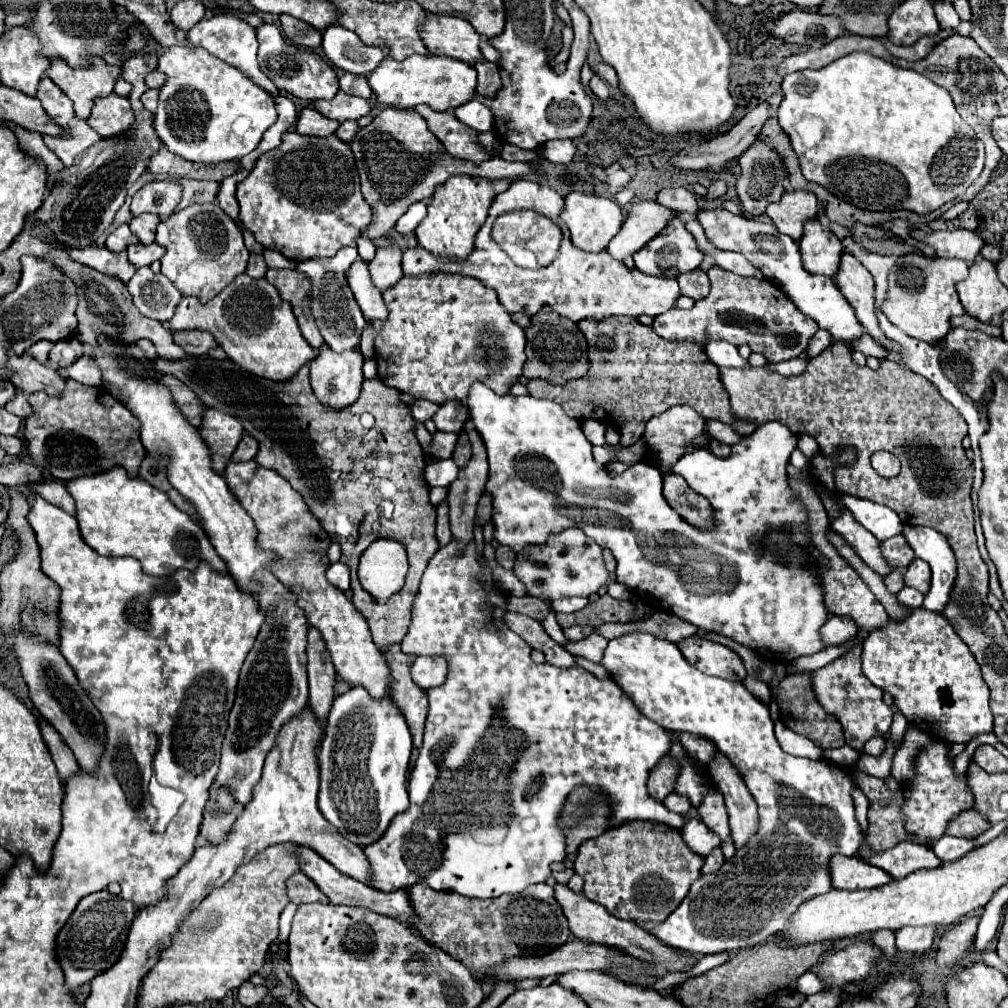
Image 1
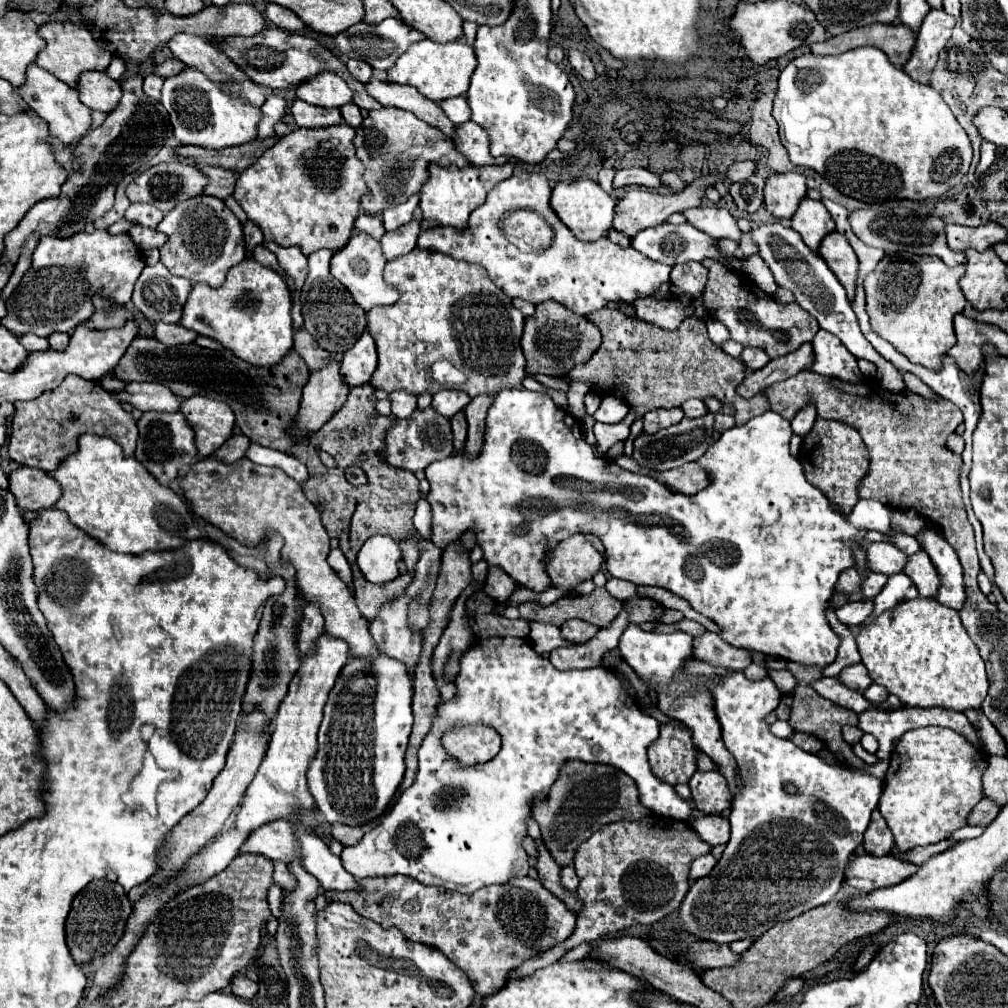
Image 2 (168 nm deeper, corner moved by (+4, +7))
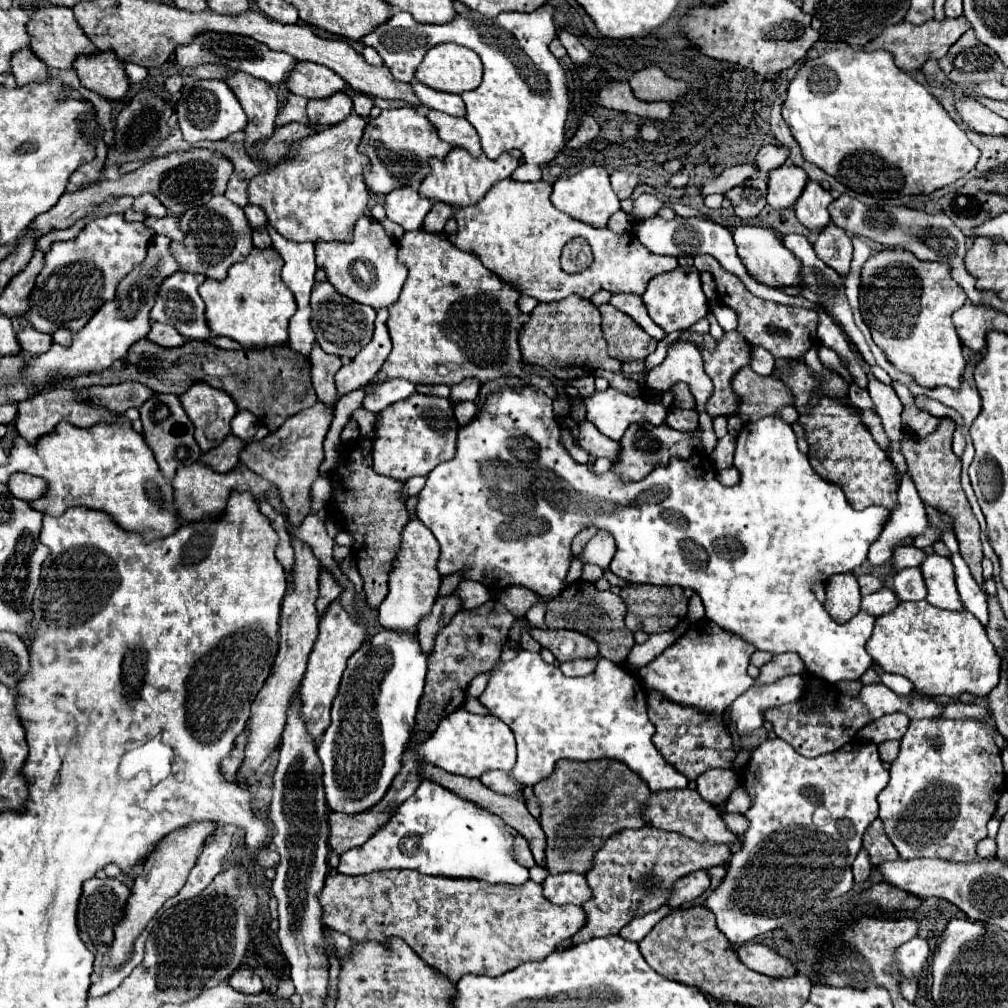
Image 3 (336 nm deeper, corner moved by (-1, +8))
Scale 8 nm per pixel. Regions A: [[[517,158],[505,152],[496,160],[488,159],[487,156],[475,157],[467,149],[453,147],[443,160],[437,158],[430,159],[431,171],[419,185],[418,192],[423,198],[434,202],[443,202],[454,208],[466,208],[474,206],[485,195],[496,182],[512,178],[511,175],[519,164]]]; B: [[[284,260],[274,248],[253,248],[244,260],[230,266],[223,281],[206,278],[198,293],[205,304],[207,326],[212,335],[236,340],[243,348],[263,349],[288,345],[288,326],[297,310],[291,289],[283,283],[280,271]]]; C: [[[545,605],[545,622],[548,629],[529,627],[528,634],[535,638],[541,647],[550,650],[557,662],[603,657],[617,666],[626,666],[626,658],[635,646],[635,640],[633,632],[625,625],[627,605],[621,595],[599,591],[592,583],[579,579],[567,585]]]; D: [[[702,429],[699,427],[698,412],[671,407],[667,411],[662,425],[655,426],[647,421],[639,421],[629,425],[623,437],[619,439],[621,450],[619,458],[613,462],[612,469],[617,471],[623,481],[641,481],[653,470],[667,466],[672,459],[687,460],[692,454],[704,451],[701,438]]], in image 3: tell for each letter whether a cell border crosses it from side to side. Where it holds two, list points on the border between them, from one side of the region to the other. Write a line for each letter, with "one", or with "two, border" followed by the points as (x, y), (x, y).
A: one
B: one
C: two, border (548, 629), (566, 628), (584, 633), (597, 643), (597, 654), (599, 656)
D: two, border (664, 423), (675, 429), (687, 432), (698, 427)

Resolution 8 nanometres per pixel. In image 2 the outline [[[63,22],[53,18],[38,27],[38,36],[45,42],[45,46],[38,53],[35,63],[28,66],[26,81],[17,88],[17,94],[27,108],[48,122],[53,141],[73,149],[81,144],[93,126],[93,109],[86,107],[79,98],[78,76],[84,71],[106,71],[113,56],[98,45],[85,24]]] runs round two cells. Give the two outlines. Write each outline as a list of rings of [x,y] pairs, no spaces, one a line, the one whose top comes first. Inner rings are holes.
[[[53,18],[50,22],[38,27],[38,36],[45,42],[45,46],[38,53],[35,62],[38,67],[50,71],[60,81],[69,84],[69,87],[77,88],[78,76],[82,72],[106,71],[113,56],[98,45],[85,24],[75,25],[66,20],[63,22],[60,23],[60,21],[56,21],[56,18]]]
[[[36,62],[28,66],[26,81],[17,88],[17,94],[23,99],[27,108],[48,122],[53,141],[61,143],[62,146],[72,149],[79,146],[93,126],[93,109],[82,103],[77,88],[69,87],[69,84],[60,81],[50,71],[38,67]]]

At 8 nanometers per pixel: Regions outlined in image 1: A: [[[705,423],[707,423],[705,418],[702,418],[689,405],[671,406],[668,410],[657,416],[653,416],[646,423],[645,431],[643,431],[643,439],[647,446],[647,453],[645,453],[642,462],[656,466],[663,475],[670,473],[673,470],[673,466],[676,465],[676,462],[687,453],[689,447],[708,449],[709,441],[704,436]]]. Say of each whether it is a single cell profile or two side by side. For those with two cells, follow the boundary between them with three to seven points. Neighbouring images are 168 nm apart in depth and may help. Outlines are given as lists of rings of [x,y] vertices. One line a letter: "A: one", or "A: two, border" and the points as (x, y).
A: one

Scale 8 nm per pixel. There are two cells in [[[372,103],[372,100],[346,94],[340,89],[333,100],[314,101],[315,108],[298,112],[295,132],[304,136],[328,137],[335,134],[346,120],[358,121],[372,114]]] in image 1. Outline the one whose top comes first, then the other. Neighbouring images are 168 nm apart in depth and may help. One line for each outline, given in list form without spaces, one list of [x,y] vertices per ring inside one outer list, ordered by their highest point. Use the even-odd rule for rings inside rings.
[[[340,89],[333,100],[317,100],[313,104],[326,118],[342,124],[346,120],[358,121],[363,116],[372,114],[372,103],[372,100],[346,94]]]
[[[304,108],[298,112],[296,131],[304,136],[328,137],[335,134],[340,124],[326,118],[315,108]]]

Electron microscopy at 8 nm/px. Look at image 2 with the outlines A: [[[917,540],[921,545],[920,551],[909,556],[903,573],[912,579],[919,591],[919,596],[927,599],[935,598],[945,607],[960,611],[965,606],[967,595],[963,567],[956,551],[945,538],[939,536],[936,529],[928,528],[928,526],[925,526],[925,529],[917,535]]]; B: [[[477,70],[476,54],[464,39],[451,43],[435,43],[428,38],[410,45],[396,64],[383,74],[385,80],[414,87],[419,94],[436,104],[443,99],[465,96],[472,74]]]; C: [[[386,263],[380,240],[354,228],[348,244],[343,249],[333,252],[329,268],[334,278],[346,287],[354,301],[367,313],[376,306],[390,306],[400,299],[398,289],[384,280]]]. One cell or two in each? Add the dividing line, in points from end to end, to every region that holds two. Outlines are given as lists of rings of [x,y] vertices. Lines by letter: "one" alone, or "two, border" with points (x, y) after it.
A: two, border (921, 547), (938, 573), (940, 583), (935, 598)
B: one
C: one

